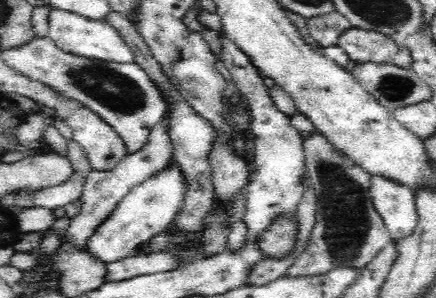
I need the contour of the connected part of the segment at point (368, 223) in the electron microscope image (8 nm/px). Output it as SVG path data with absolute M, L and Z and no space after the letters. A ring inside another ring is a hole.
M318 133L306 140L305 153L306 174L317 197L316 222L304 251L281 277L295 280L298 277L326 277L338 270L365 269L393 242L371 196L373 175Z

